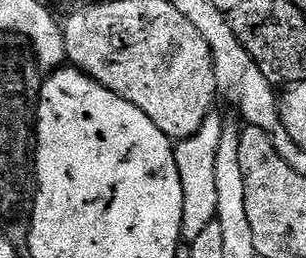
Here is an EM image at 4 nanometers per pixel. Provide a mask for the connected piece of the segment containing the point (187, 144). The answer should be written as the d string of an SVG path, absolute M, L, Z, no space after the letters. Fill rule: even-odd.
M220 110L209 112L203 126L195 135L182 138L173 150L179 179L183 183L183 223L181 235L186 242L194 241L207 227L207 223L217 220L219 202L215 200L215 152L221 142L225 119Z

